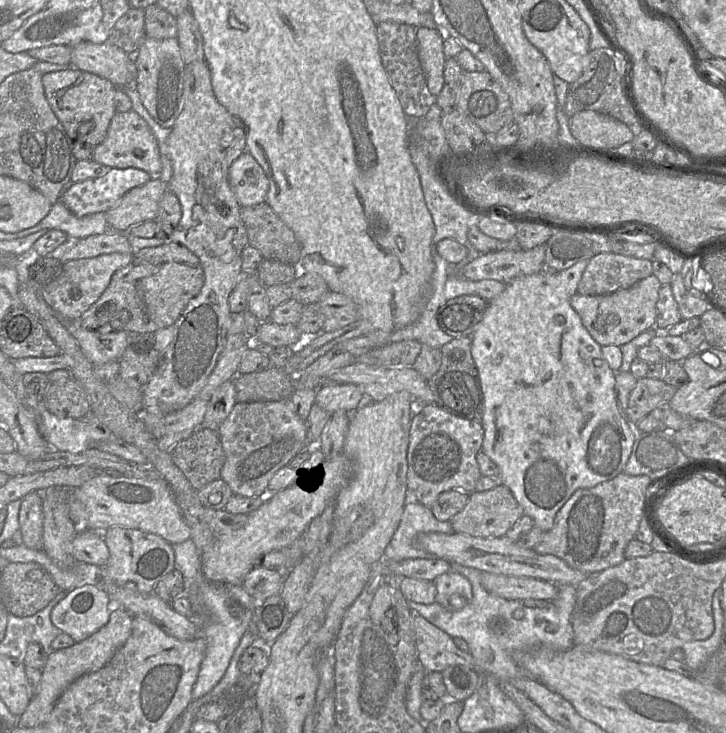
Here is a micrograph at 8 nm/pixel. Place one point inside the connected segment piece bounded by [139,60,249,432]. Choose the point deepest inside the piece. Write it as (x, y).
(205, 140)

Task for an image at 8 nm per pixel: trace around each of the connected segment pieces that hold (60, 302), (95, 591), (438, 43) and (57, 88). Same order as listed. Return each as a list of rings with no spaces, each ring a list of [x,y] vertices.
[[[111,253],[94,258],[71,260],[63,264],[58,276],[40,291],[43,301],[58,315],[77,322],[103,294],[113,274],[127,266],[133,253]]]
[[[85,584],[62,599],[52,610],[51,620],[79,643],[107,624],[114,607],[108,593],[97,584]]]
[[[420,27],[416,30],[416,45],[422,71],[428,89],[437,96],[444,85],[444,39],[445,33],[440,29]]]
[[[69,68],[42,75],[42,85],[50,108],[73,142],[95,147],[105,140],[116,113],[115,86],[110,81],[77,68]]]

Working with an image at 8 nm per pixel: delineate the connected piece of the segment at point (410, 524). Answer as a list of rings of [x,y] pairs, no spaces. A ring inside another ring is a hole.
[[[406,503],[398,527],[385,548],[385,558],[393,561],[417,558],[438,559],[419,549],[415,544],[415,539],[419,534],[432,532],[455,533],[451,523],[437,520],[431,509],[419,503]]]

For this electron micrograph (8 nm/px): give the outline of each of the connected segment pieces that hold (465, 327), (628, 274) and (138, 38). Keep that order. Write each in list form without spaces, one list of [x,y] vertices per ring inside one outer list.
[[[478,295],[448,300],[437,311],[439,327],[452,338],[471,338],[488,305],[489,302]]]
[[[600,253],[588,261],[577,293],[603,295],[627,289],[653,273],[652,261],[617,253]]]
[[[130,8],[113,27],[108,42],[134,55],[145,38],[145,12]]]

